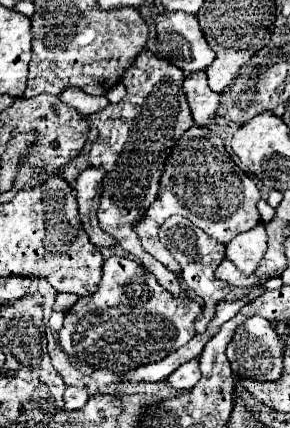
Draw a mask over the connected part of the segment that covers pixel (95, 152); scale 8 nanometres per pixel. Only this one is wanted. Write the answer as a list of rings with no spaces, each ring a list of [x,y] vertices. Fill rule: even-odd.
[[[142,51],[128,73],[124,73],[122,83],[128,89],[122,103],[108,105],[102,111],[90,115],[90,125],[96,125],[96,129],[100,131],[90,149],[90,163],[106,169],[98,221],[100,227],[116,239],[116,245],[134,255],[150,273],[156,275],[160,285],[174,293],[174,297],[188,297],[176,275],[142,249],[140,239],[134,231],[134,225],[144,215],[144,209],[148,209],[148,205],[156,199],[160,173],[164,171],[168,153],[172,151],[180,135],[194,125],[182,89],[184,71],[174,67],[166,59]]]

